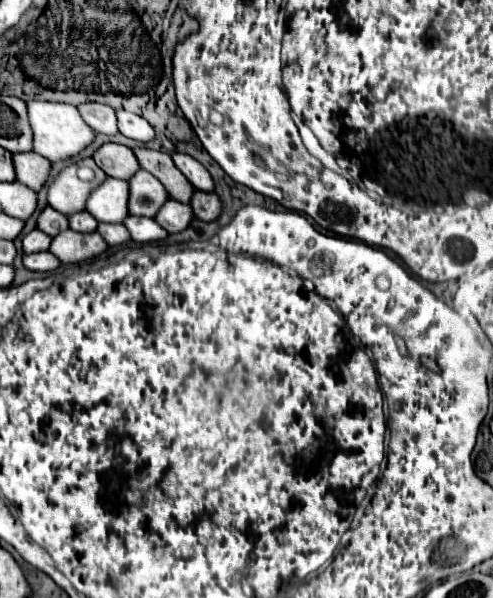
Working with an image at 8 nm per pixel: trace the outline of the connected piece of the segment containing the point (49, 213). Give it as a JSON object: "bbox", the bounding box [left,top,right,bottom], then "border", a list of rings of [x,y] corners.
{"bbox":[38,206,68,236],"border":[[[48,206],[38,218],[38,228],[42,232],[46,232],[48,236],[56,236],[62,230],[68,230],[68,216],[64,216],[64,214],[60,214]]]}

